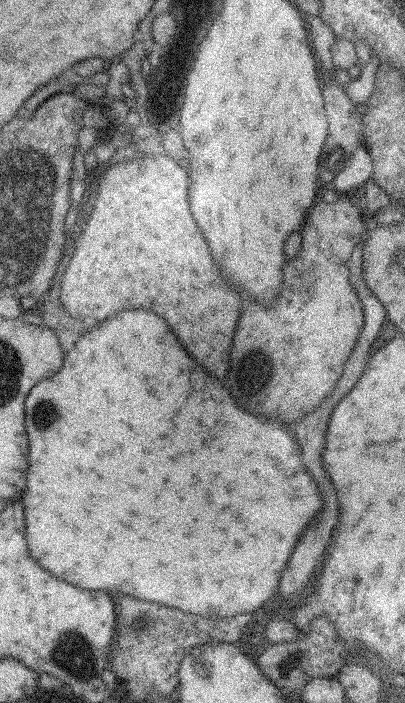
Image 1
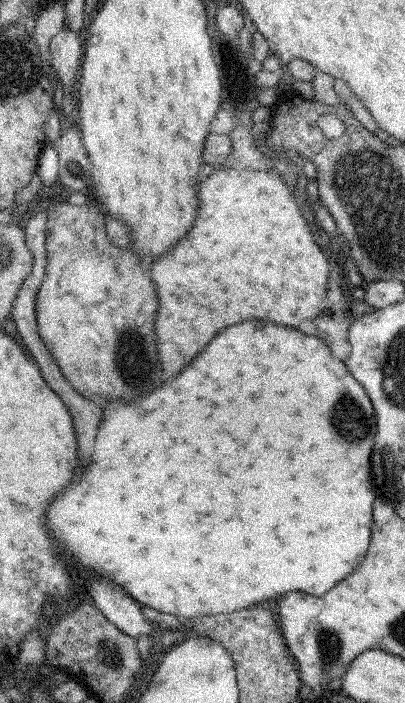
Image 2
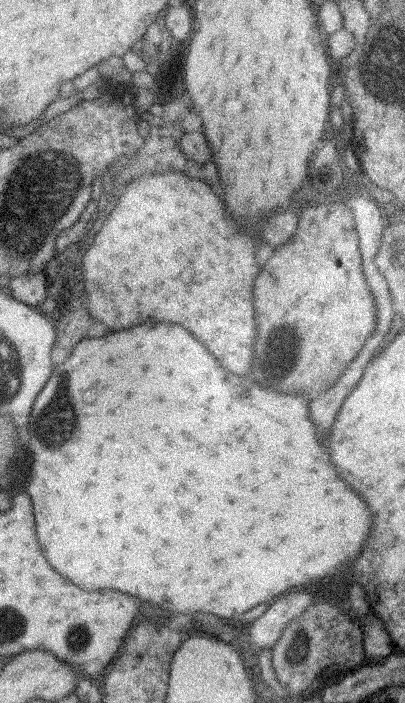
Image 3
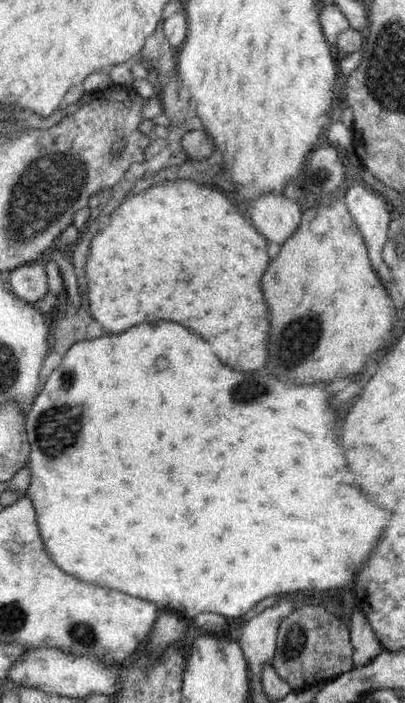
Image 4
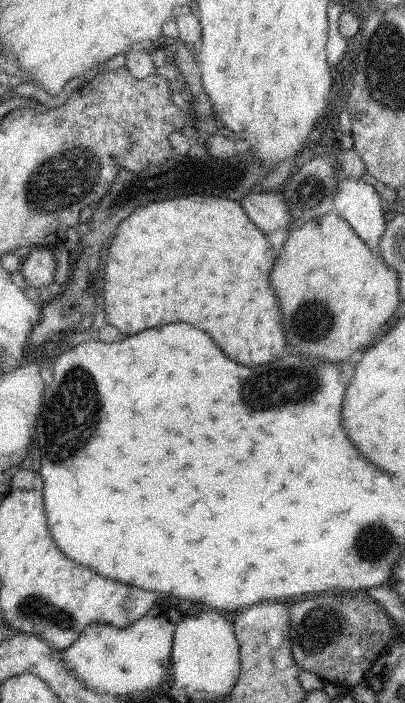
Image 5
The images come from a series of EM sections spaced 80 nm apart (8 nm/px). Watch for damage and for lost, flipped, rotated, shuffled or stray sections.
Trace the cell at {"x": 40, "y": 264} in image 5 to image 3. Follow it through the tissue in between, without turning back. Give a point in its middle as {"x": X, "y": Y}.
{"x": 32, "y": 290}

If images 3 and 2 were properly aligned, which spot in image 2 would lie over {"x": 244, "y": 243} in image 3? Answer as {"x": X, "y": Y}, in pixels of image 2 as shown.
{"x": 160, "y": 243}

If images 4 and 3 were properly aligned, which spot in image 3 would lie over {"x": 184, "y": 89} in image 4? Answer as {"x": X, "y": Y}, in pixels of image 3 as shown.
{"x": 191, "y": 85}

